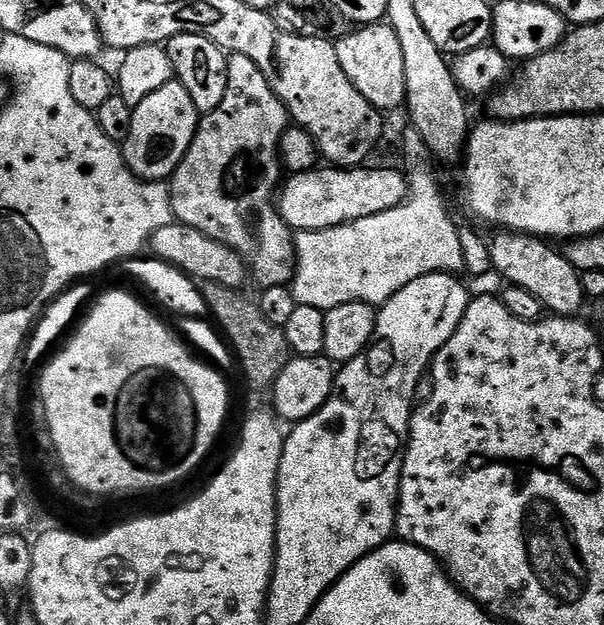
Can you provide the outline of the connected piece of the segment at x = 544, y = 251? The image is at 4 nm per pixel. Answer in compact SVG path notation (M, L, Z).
M504 230L498 231L496 235L489 244L489 260L493 263L490 265L506 285L514 284L527 290L527 294L533 295L546 313L558 316L582 315L581 307L587 304L587 297L581 286L581 273L571 266L562 251L557 249L556 252L552 243L539 236Z

